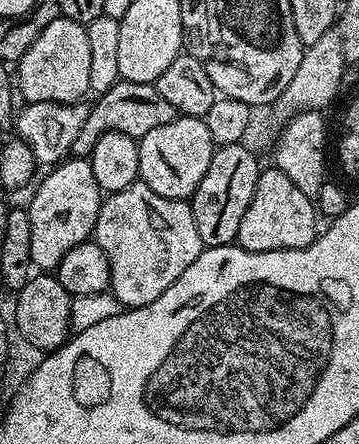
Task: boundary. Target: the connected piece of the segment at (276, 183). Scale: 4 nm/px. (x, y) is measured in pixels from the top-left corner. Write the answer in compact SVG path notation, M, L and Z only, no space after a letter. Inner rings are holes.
M274 166L266 167L257 179L255 194L251 194L251 206L239 222L236 244L243 250L266 252L267 250L295 250L307 246L319 235L319 213L314 201Z

